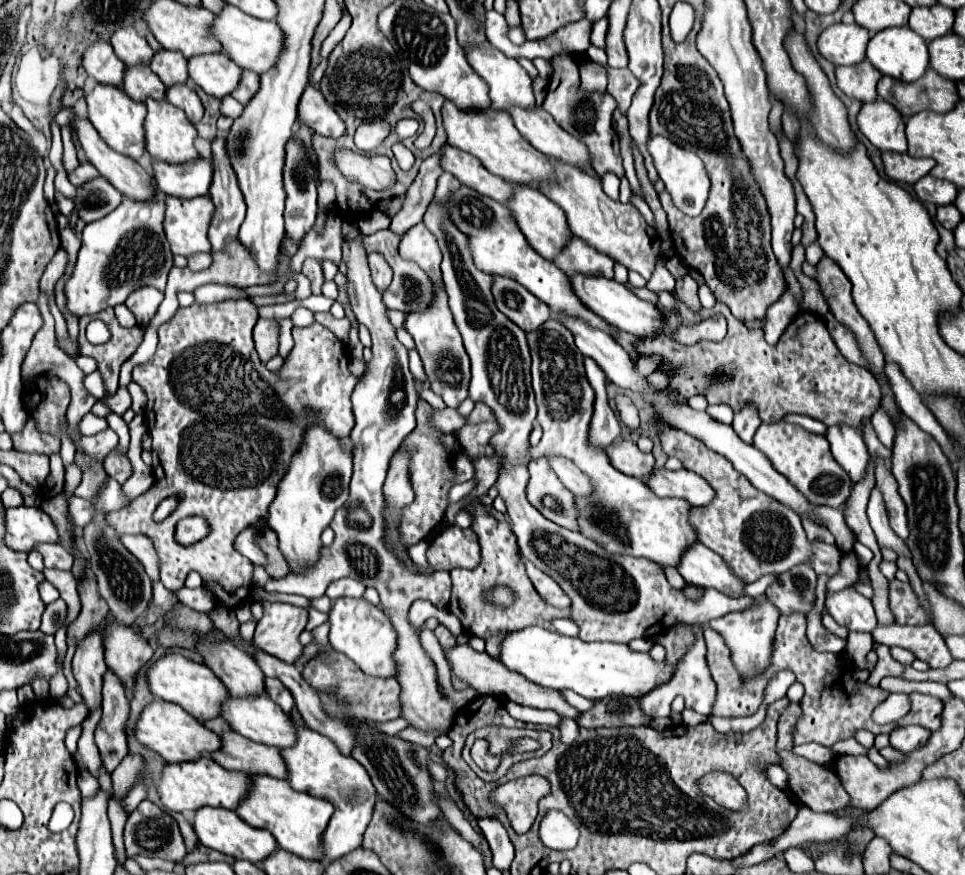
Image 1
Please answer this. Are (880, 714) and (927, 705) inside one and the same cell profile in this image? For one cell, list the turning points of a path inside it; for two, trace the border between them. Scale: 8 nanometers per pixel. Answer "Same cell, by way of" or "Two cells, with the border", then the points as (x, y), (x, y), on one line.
Two cells, with the border (897, 723), (911, 710), (911, 700), (909, 698), (909, 695)

